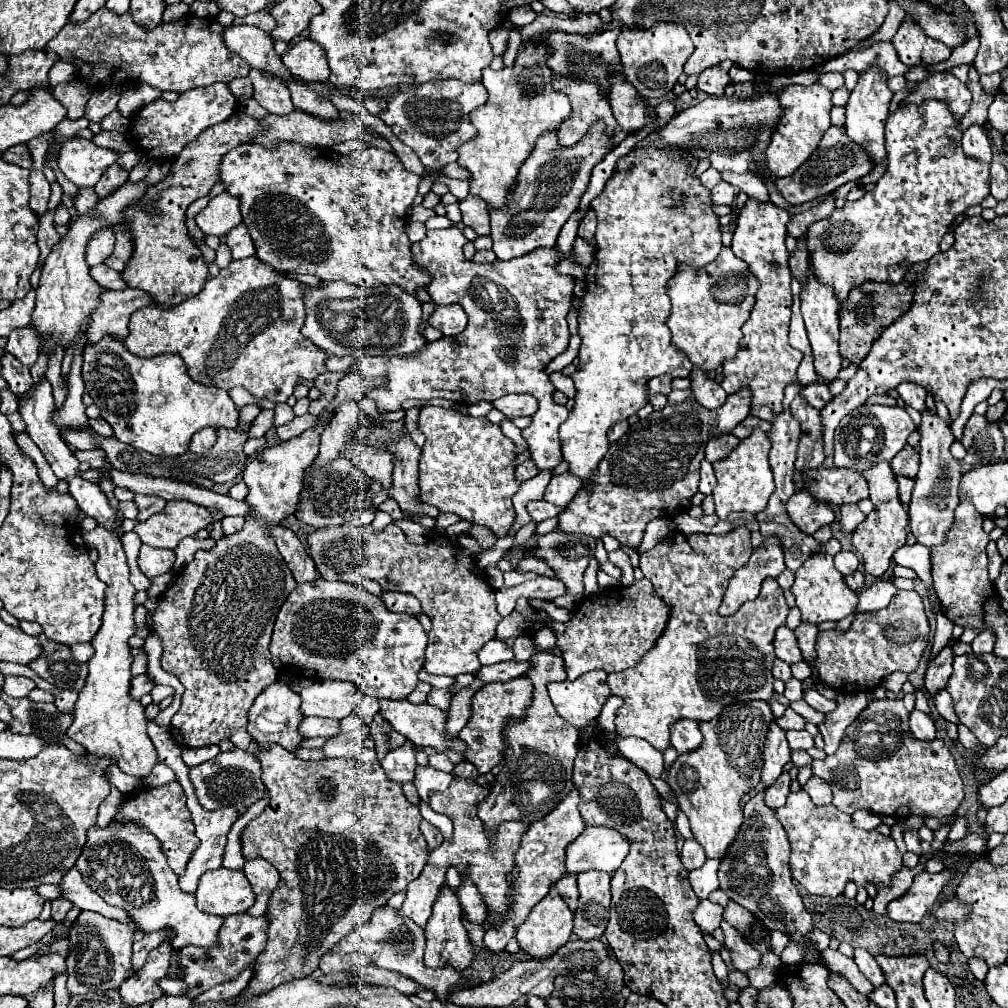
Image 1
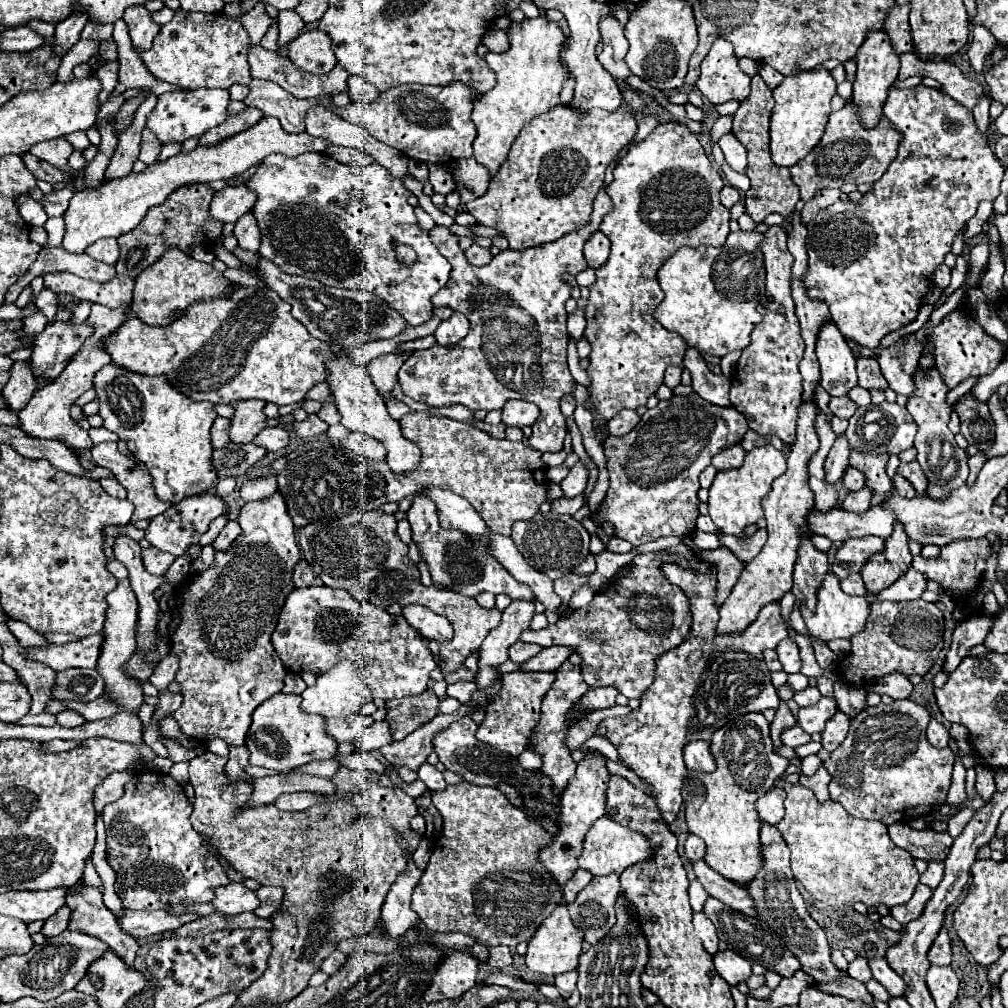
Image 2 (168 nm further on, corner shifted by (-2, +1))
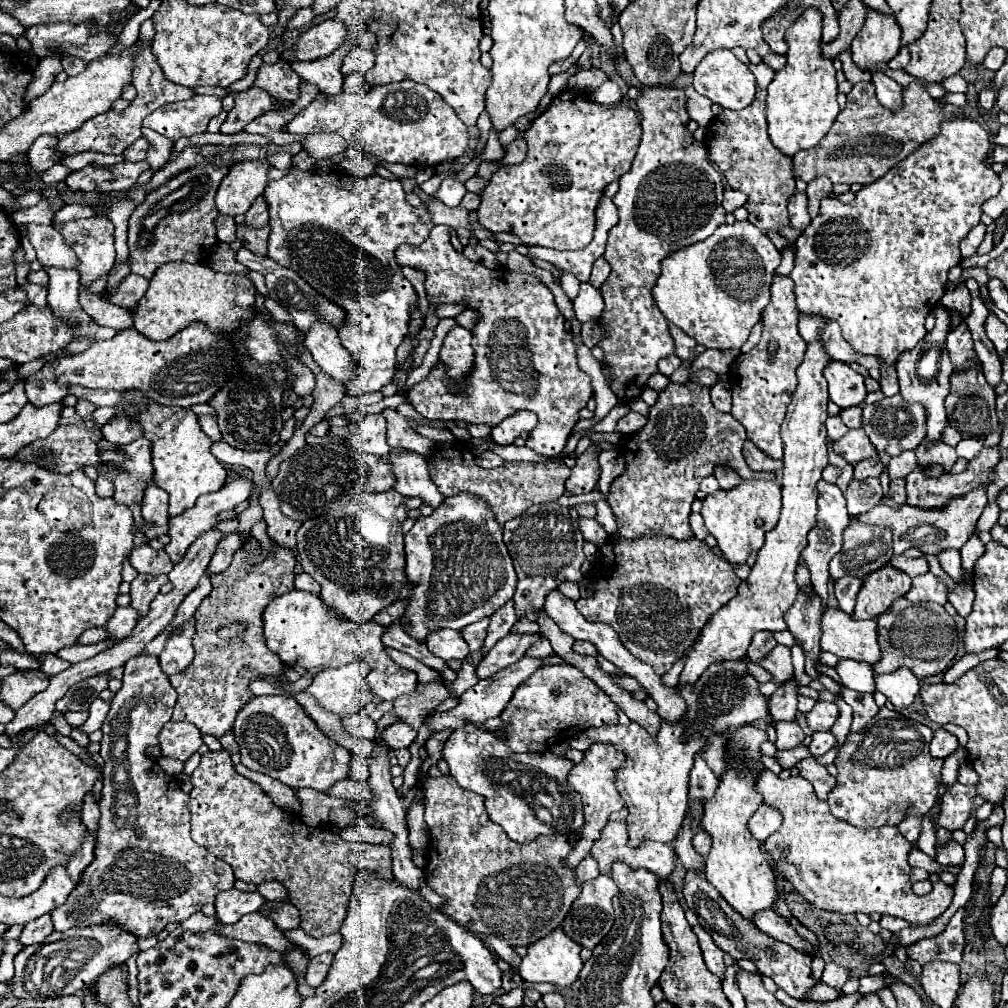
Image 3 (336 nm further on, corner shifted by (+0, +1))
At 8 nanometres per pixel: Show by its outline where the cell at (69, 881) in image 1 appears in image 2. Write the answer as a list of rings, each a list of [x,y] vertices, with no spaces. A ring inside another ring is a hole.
[[[123,910],[121,926],[131,936],[155,936],[163,932],[171,932],[181,928],[183,924],[189,924],[193,920],[199,920],[199,916],[185,912],[183,916],[173,916],[169,910],[155,910],[155,912],[127,912]]]

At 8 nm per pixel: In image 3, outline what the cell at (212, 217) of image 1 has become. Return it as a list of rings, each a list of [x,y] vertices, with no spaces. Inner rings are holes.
[[[249,160],[233,164],[217,190],[217,210],[229,216],[245,214],[251,208],[253,200],[263,194],[263,188],[269,182],[267,170],[267,160]]]

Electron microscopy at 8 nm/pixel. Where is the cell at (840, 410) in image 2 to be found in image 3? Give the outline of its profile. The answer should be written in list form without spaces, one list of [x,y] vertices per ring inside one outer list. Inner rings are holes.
[[[845,408],[839,416],[849,428],[861,428],[861,408]]]

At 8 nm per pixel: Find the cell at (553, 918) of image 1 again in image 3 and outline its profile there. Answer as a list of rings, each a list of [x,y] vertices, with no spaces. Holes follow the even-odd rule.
[[[559,926],[549,936],[529,946],[527,956],[521,960],[519,974],[529,982],[553,982],[567,988],[577,980],[583,968],[579,952],[581,946],[565,936]]]

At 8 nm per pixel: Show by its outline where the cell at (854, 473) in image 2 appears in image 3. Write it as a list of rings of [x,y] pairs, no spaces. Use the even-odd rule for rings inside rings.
[[[861,460],[855,466],[855,480],[865,480],[869,476],[879,476],[883,470],[883,464],[877,460]]]

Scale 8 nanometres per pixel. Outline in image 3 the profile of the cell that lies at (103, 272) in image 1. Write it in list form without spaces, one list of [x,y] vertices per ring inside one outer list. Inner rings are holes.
[[[29,224],[27,234],[37,252],[37,262],[43,268],[77,268],[75,252],[65,244],[65,238],[53,226]]]

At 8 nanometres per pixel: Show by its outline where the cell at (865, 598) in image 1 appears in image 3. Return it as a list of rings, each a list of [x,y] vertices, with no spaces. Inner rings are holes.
[[[931,572],[923,574],[923,576],[915,576],[913,578],[913,586],[911,590],[905,594],[907,600],[911,602],[937,602],[937,604],[945,604],[947,602],[947,588],[941,582],[941,578],[933,576]]]

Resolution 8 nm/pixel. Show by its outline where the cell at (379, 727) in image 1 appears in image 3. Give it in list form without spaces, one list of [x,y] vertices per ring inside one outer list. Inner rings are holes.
[[[441,680],[429,682],[429,684],[419,684],[417,692],[409,696],[399,696],[393,702],[393,712],[399,716],[401,722],[409,724],[413,730],[419,730],[423,724],[423,718],[433,712],[445,698],[449,698],[447,688],[443,686]]]

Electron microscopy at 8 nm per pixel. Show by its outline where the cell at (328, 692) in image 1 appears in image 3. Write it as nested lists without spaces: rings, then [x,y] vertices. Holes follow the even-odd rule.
[[[351,662],[339,668],[327,668],[315,674],[307,692],[325,708],[337,716],[351,716],[375,702],[367,686],[369,666],[365,662]]]

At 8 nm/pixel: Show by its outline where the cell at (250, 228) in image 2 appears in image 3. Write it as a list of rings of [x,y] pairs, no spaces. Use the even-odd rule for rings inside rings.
[[[259,196],[245,214],[245,226],[247,228],[263,228],[267,224],[267,220],[269,220],[267,204],[265,204],[263,196]]]

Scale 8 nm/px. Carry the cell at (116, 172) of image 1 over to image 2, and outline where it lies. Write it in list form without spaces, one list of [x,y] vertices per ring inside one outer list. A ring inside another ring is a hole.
[[[151,94],[151,98],[147,98],[141,108],[135,114],[133,124],[127,128],[127,132],[123,132],[119,136],[119,144],[115,154],[111,156],[111,164],[105,172],[107,180],[115,180],[115,178],[123,178],[127,174],[131,174],[133,164],[139,158],[139,150],[141,150],[141,130],[145,128],[145,118],[151,112],[151,108],[155,108],[157,104],[157,96]]]

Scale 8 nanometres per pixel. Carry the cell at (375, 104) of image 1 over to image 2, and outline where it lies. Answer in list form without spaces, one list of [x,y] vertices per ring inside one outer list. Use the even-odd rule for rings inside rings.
[[[349,76],[347,86],[349,86],[351,100],[357,100],[357,102],[373,102],[379,96],[379,90],[371,86],[367,80],[363,80],[361,76]]]

